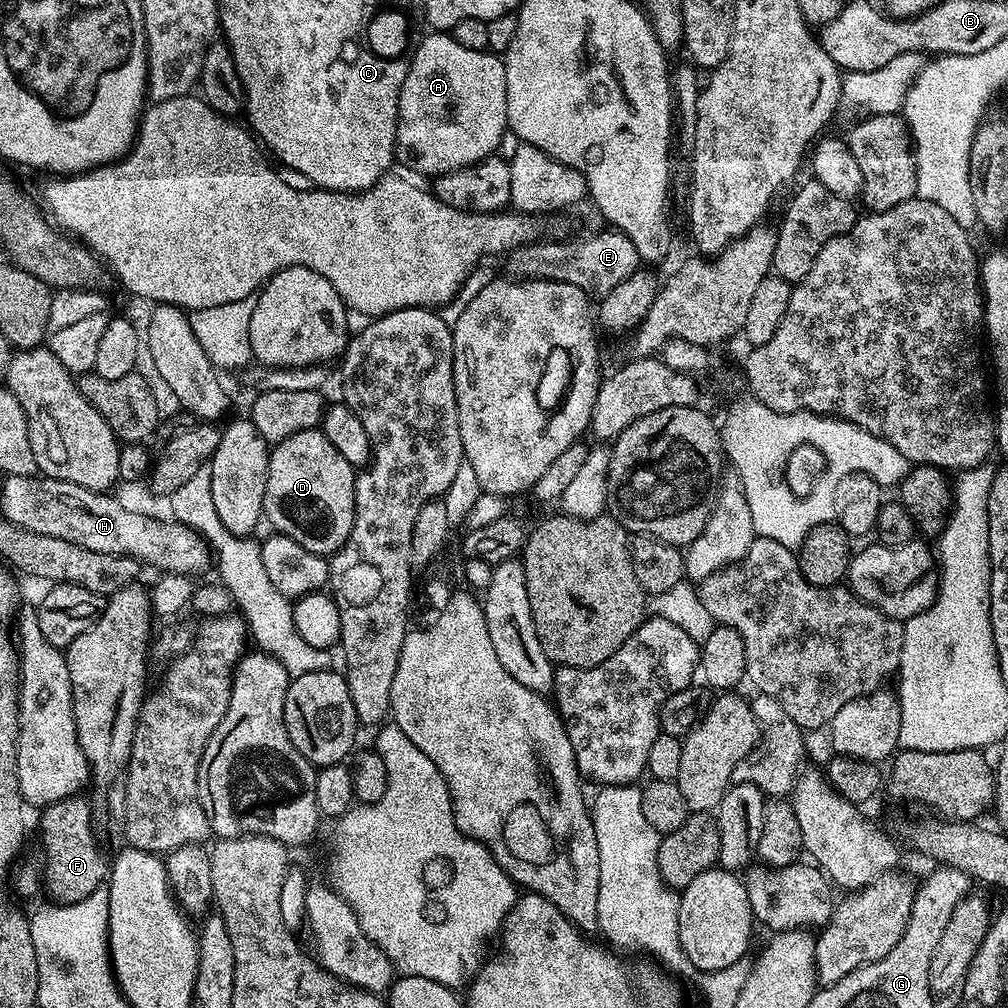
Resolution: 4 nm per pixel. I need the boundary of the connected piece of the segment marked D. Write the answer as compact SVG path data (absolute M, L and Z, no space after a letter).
M311 428L290 434L270 452L263 515L279 535L294 538L298 546L306 546L314 554L331 557L354 526L356 473L357 469L330 446L323 432Z

